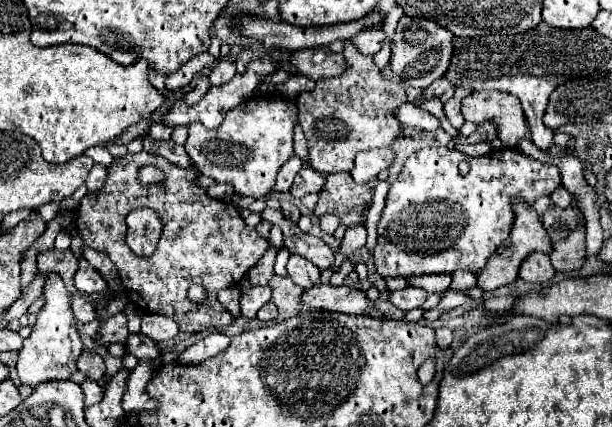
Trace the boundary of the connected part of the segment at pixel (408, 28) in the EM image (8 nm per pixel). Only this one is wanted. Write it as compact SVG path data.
M401 16L393 40L391 40L391 70L395 76L403 80L403 84L411 88L427 88L431 82L441 78L445 70L449 68L449 60L453 54L453 34L441 26L437 26L433 20L425 18L409 18Z

